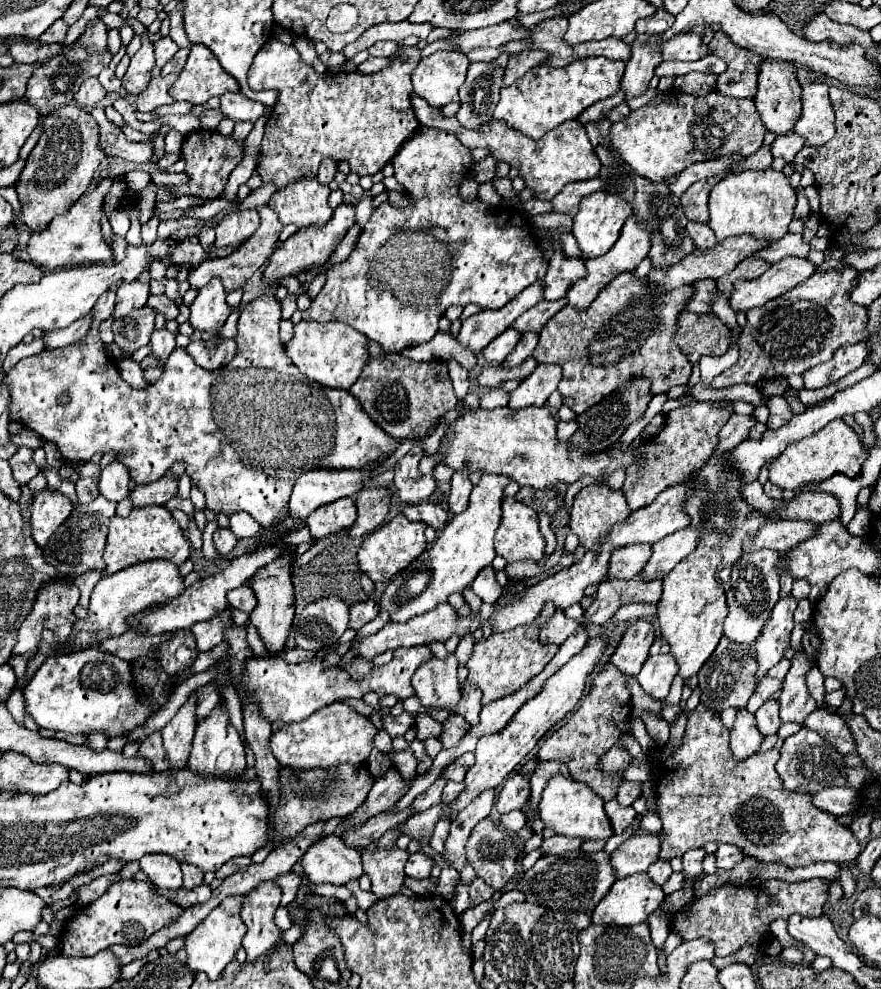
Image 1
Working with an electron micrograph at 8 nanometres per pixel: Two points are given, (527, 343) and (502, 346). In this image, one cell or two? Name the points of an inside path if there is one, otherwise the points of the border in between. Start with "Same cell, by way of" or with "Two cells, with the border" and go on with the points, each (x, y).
Two cells, with the border (501, 365), (507, 358), (507, 355), (513, 351), (522, 334)

